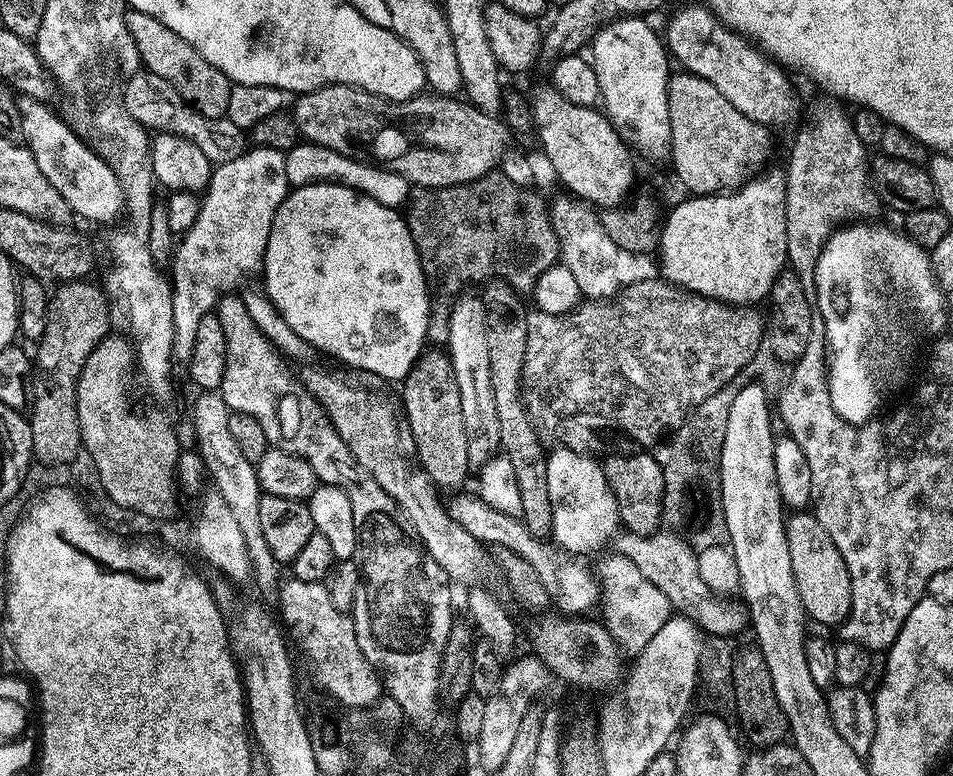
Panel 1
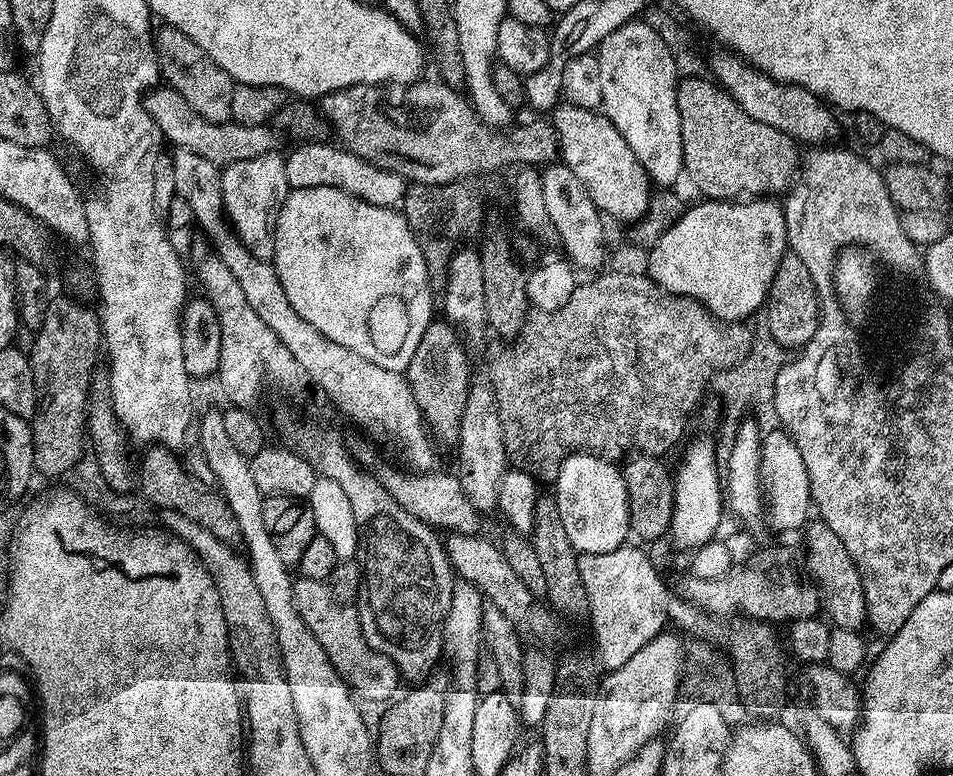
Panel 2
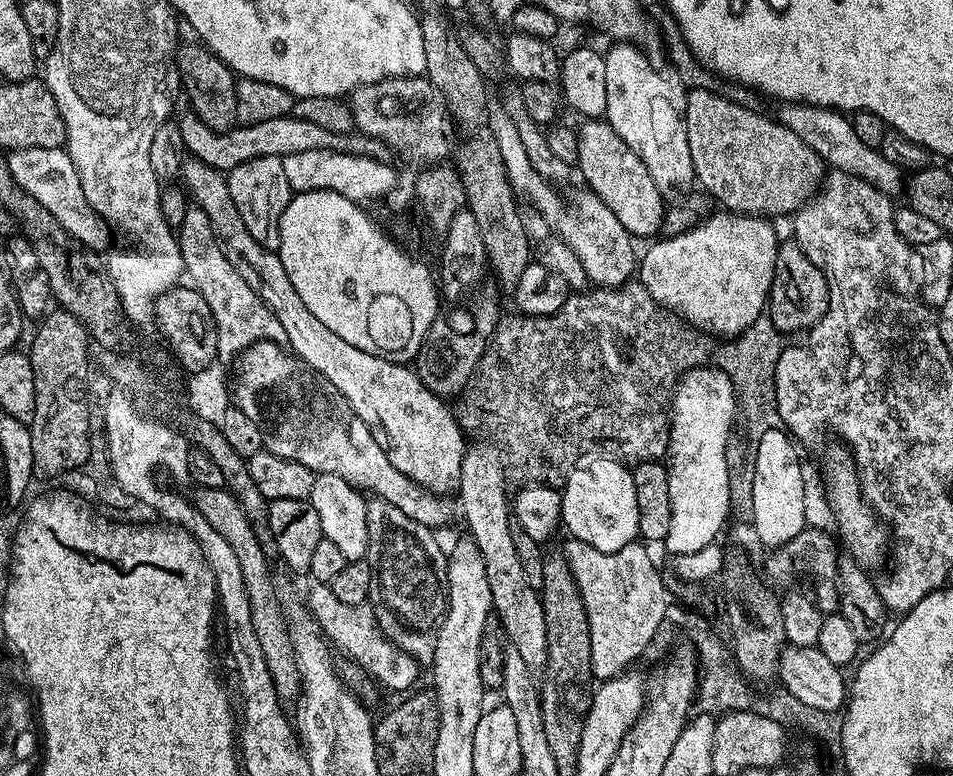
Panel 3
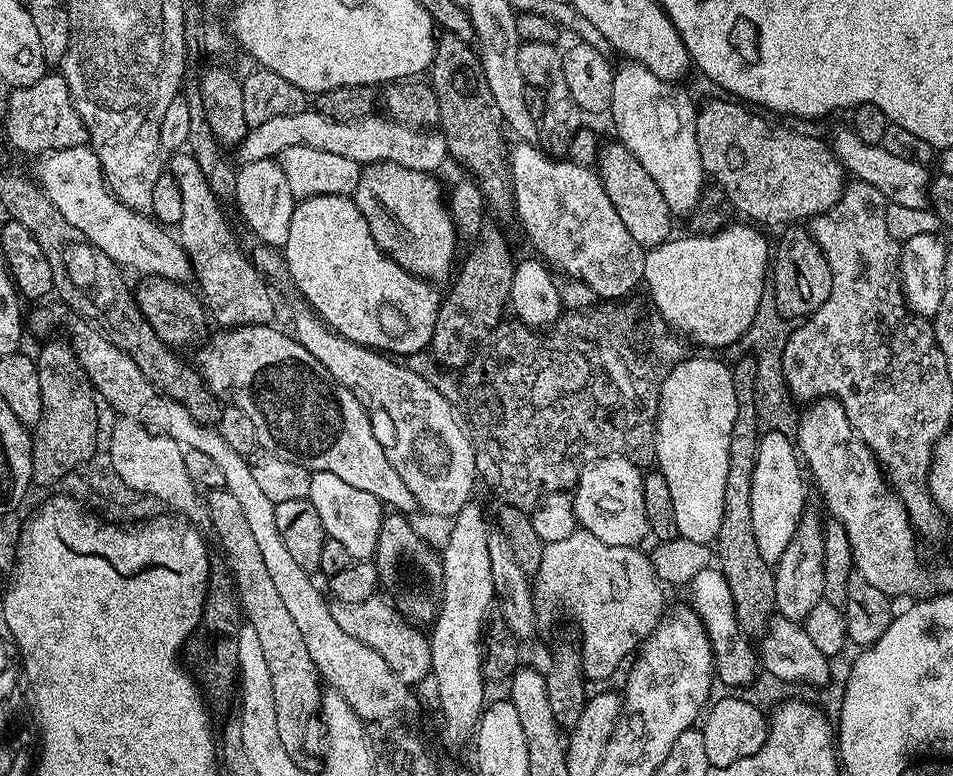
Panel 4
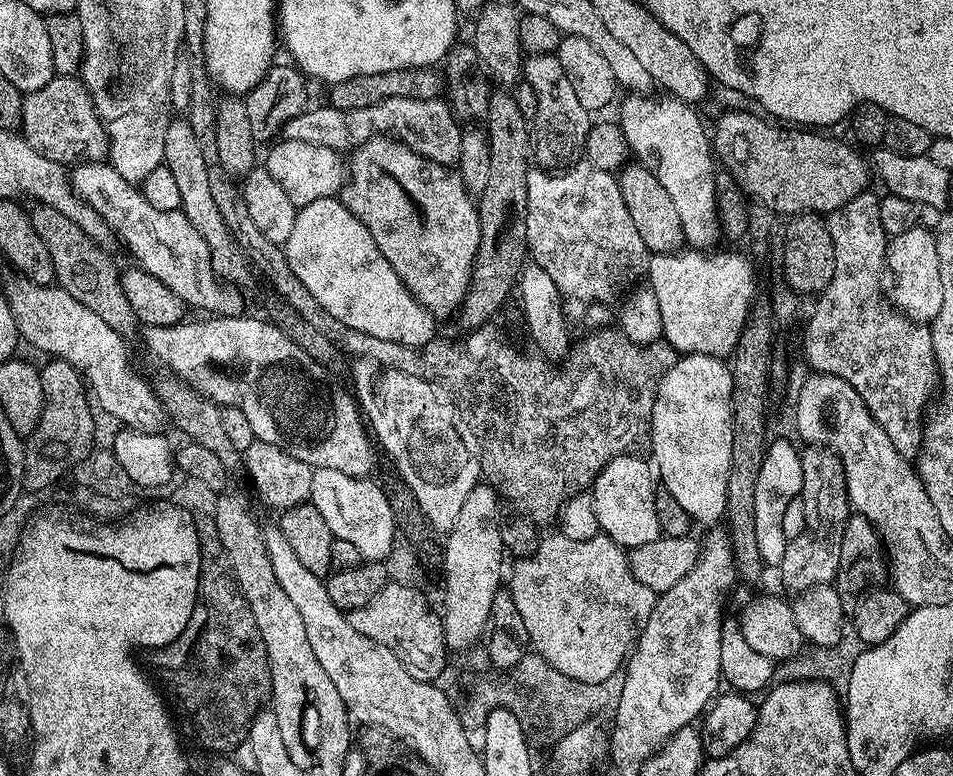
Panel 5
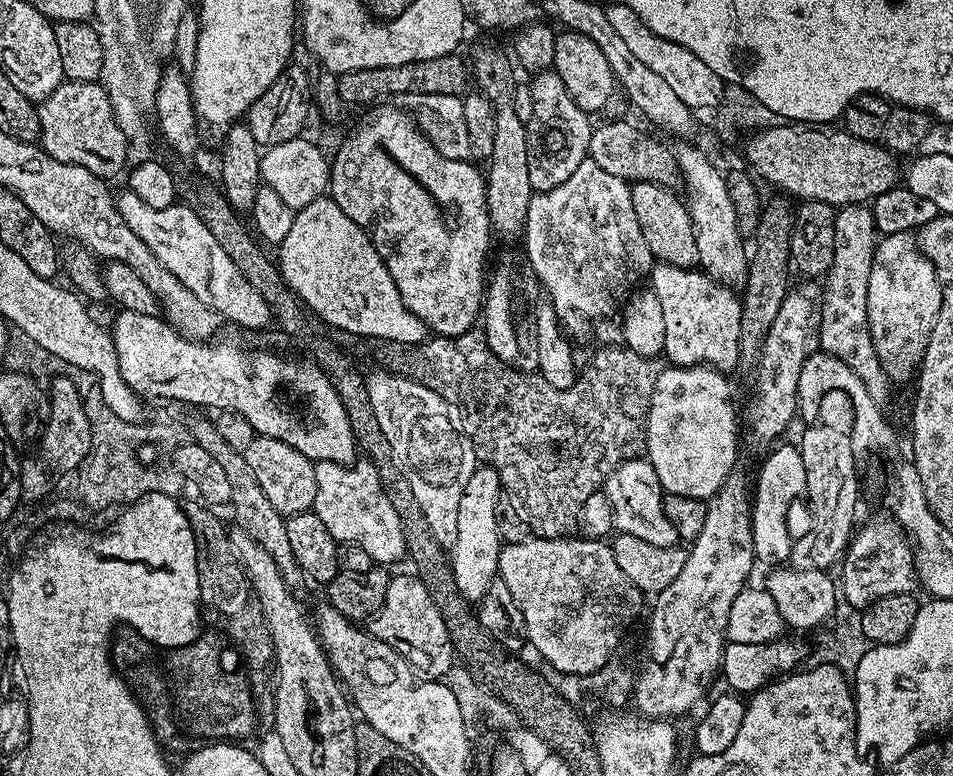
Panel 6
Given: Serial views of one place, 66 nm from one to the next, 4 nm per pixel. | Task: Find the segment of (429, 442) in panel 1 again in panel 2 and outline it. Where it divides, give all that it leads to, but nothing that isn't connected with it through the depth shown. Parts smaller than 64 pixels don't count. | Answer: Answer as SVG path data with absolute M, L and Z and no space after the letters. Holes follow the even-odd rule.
M433 319L432 323L426 326L426 334L422 334L422 342L418 342L418 350L414 350L414 358L410 358L410 366L406 373L408 385L414 394L414 402L418 402L418 410L424 415L424 423L433 441L440 446L455 446L460 442L460 419L466 410L466 398L472 380L472 364L468 361L468 352L463 343L465 344L465 341L461 333L447 320Z

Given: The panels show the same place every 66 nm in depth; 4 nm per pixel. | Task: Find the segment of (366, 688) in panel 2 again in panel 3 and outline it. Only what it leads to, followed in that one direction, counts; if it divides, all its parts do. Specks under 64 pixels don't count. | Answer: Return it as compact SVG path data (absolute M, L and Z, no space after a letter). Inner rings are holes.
M313 583L311 587L308 600L306 598L306 607L312 619L322 629L323 635L333 645L336 643L342 651L349 652L366 671L373 672L390 691L407 693L413 687L411 684L415 682L421 665L412 656L401 652L391 639L385 636L384 640L379 626L376 625L376 616L370 610L371 607L368 604L346 606L346 602L338 602L331 587L326 584Z

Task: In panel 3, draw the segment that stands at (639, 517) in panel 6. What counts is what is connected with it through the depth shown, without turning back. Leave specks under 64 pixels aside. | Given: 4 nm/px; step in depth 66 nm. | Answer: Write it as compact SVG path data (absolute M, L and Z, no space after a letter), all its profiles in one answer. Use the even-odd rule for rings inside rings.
M600 456L597 460L577 463L567 473L560 492L560 516L563 527L568 527L567 535L603 552L622 550L622 546L633 543L640 536L638 493L634 490L632 468L619 459L611 459Z

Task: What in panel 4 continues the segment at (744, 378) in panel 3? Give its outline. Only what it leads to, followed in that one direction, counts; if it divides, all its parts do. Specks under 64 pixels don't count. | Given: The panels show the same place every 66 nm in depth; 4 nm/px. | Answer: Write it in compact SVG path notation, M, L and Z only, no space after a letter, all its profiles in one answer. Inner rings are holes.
M770 274L764 282L762 302L759 303L755 322L745 336L745 341L752 346L752 356L756 362L755 408L763 433L778 432L791 437L796 435L799 419L796 410L792 408L794 401L785 382L784 352L791 335L807 324L808 317L806 312L784 311L777 292L777 278Z

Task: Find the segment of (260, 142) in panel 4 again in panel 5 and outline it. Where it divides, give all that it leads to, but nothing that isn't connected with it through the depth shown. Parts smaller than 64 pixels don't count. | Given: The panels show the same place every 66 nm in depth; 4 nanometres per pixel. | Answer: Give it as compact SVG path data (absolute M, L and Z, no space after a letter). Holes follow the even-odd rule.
M399 96L398 98L386 98L374 106L362 106L362 110L354 110L353 112L343 112L331 106L325 106L325 108L309 107L302 114L298 114L298 118L290 118L290 122L284 124L282 136L283 139L306 142L310 146L326 146L341 154L348 154L361 148L367 140L395 138L410 150L417 152L419 156L425 156L426 159L439 164L452 166L459 161L462 150L462 138L465 133L460 128L462 128L461 121L457 120L456 113L452 111L452 105L448 103L447 99L419 100L409 96Z

